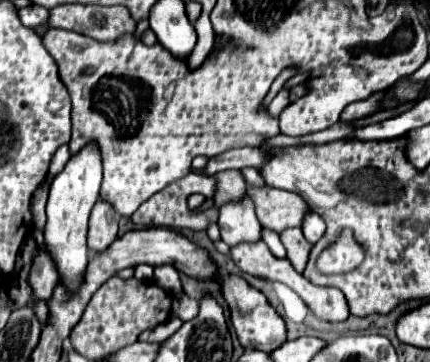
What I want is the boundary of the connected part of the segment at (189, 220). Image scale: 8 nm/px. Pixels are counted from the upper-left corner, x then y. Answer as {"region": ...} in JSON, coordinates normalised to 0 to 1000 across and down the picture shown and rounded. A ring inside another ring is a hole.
{"region":[[[440,478],[430,494],[412,494],[412,506],[384,517],[374,533],[360,533],[347,555],[337,555],[309,594],[305,610],[328,627],[398,627],[398,633],[449,633],[449,638],[481,638],[486,616],[505,616],[509,583],[491,572],[474,583],[447,583],[435,572],[435,544],[444,533],[472,533],[481,555],[495,555],[495,528],[505,522],[500,489],[477,489],[463,478]]]}

